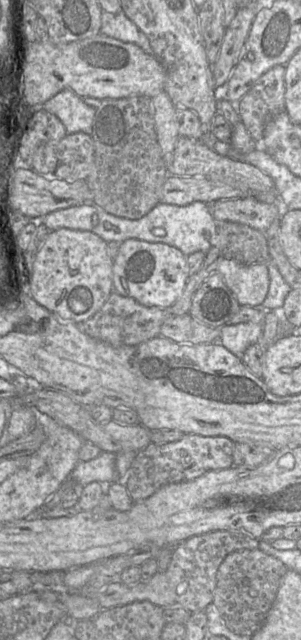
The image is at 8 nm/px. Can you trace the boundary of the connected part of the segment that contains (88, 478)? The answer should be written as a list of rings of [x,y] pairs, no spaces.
[[[102,452],[96,458],[82,462],[79,461],[70,474],[78,485],[85,486],[91,482],[110,484],[117,481],[115,469],[116,454]]]

